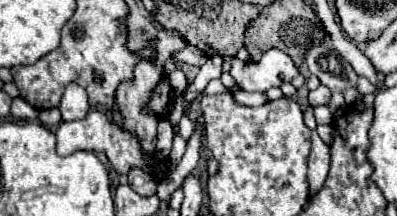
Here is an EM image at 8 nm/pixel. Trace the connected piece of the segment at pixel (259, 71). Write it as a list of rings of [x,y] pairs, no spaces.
[[[268,49],[256,63],[234,59],[230,73],[236,85],[244,91],[268,91],[270,87],[280,87],[282,83],[292,81],[300,71],[290,55],[280,49]]]

